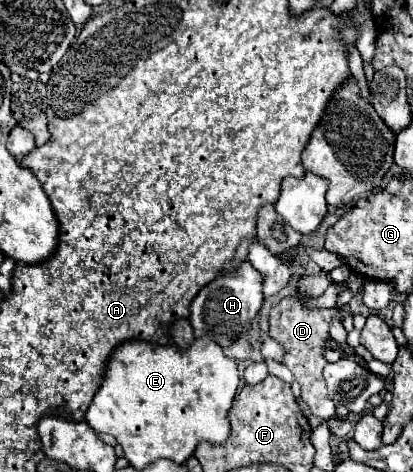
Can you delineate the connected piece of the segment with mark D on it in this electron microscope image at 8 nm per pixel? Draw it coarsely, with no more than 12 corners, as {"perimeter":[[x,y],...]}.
{"perimeter":[[310,296],[280,300],[268,318],[302,400],[334,418],[322,370],[336,314]]}

